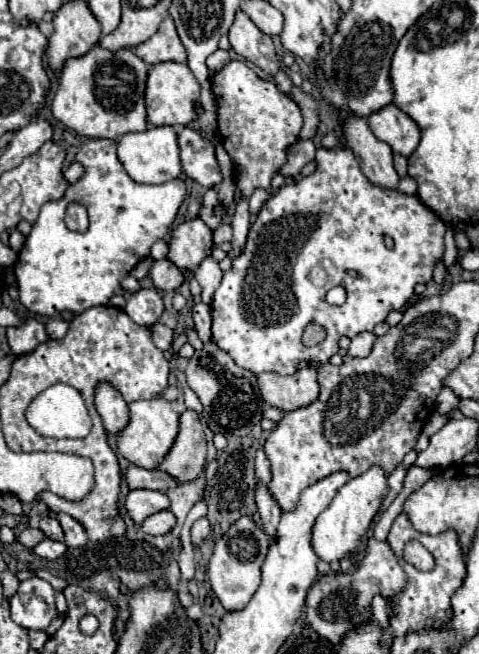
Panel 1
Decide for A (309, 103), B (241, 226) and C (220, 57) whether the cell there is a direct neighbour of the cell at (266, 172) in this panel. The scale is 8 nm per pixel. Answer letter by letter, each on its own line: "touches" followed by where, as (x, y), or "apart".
A: touches (300, 112)
B: touches (241, 198)
C: touches (221, 68)

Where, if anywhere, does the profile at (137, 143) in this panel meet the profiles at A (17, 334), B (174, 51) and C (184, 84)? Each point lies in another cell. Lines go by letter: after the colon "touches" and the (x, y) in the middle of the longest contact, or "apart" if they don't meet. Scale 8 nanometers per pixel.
A: apart
B: apart
C: touches (164, 125)

